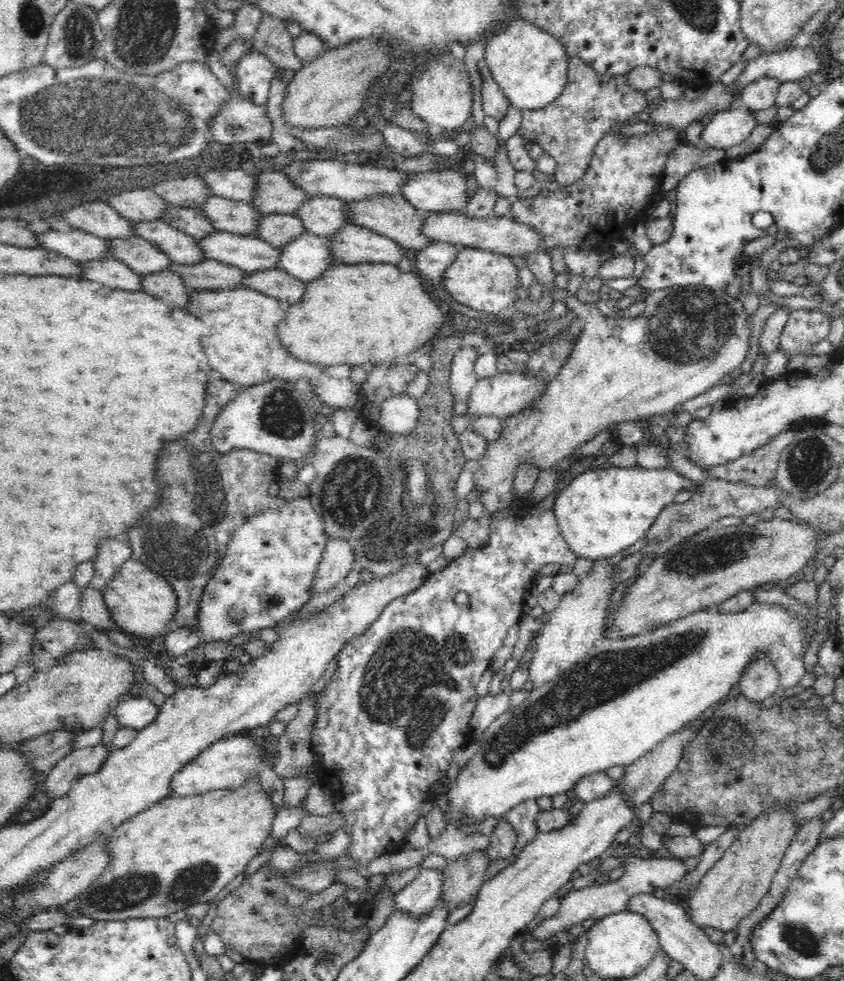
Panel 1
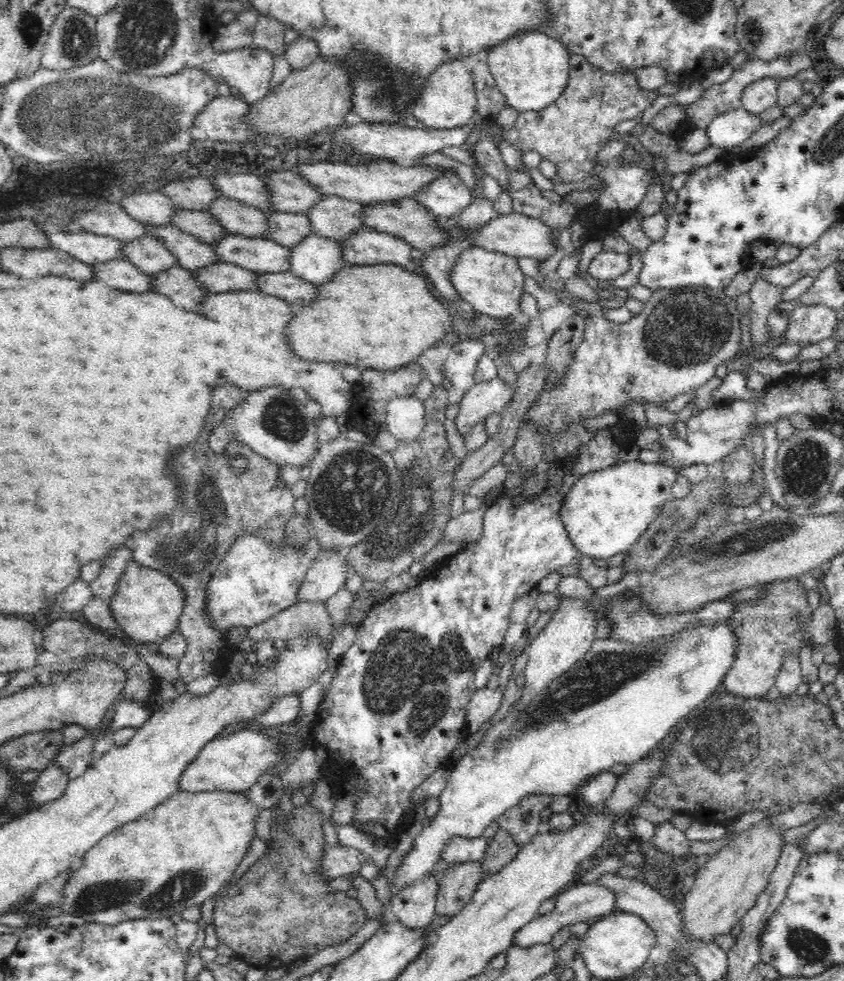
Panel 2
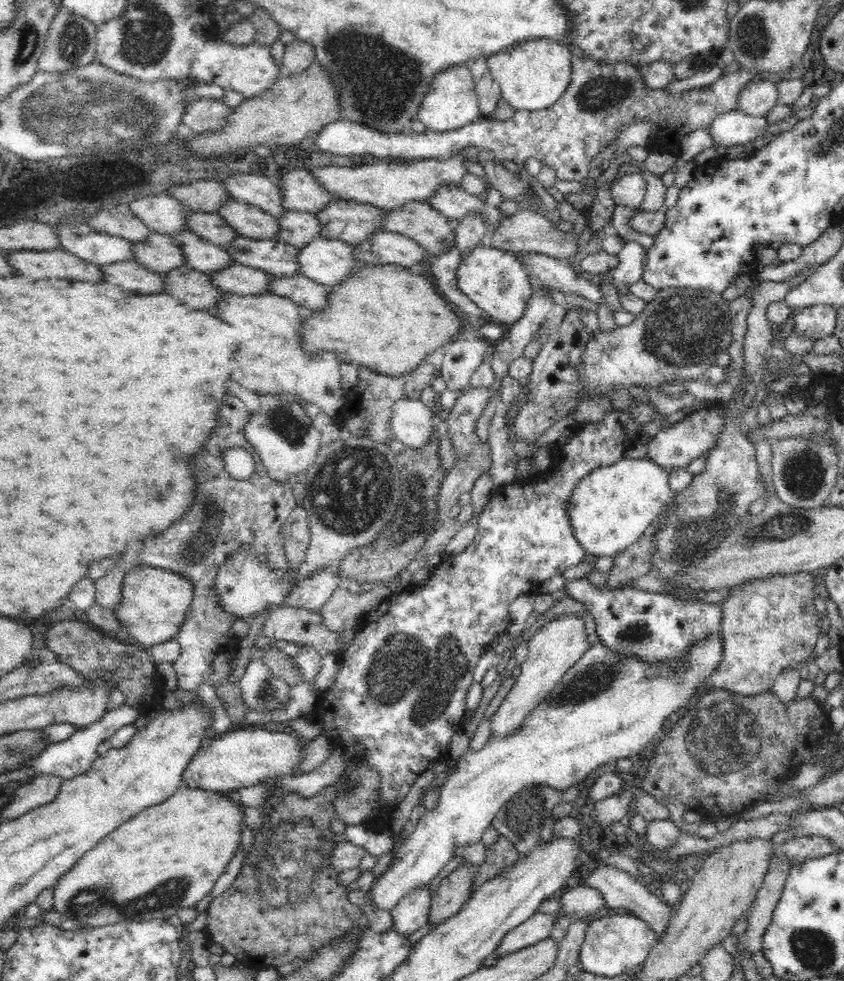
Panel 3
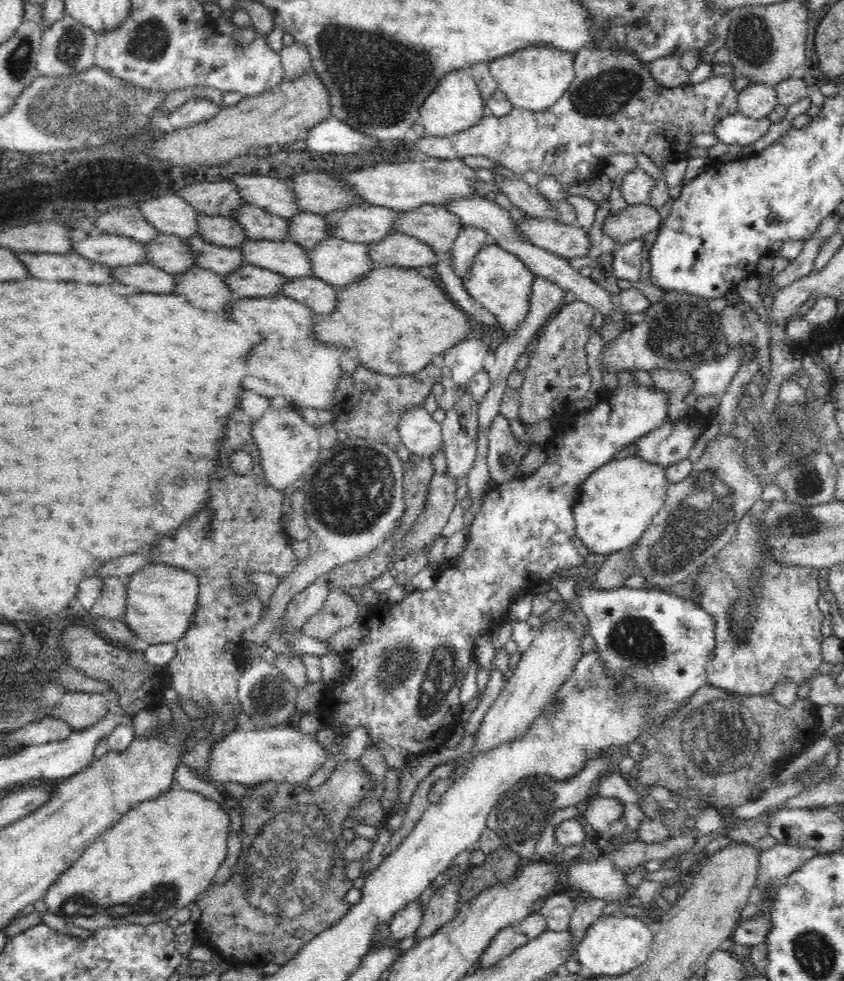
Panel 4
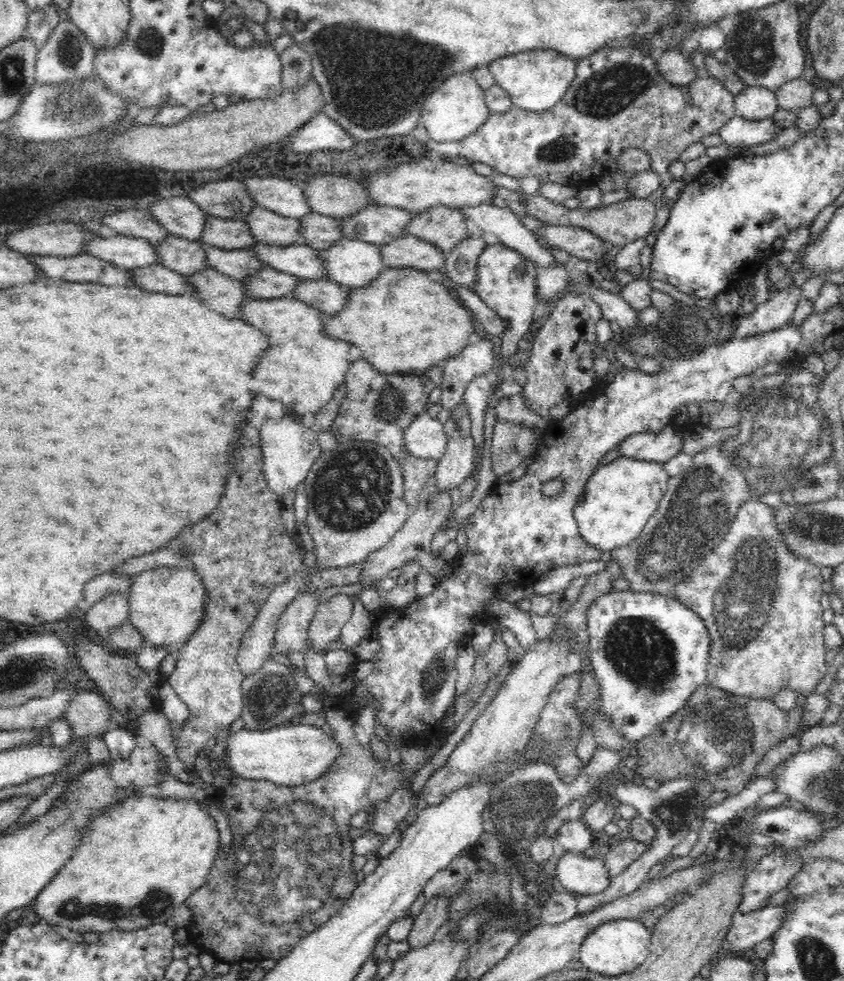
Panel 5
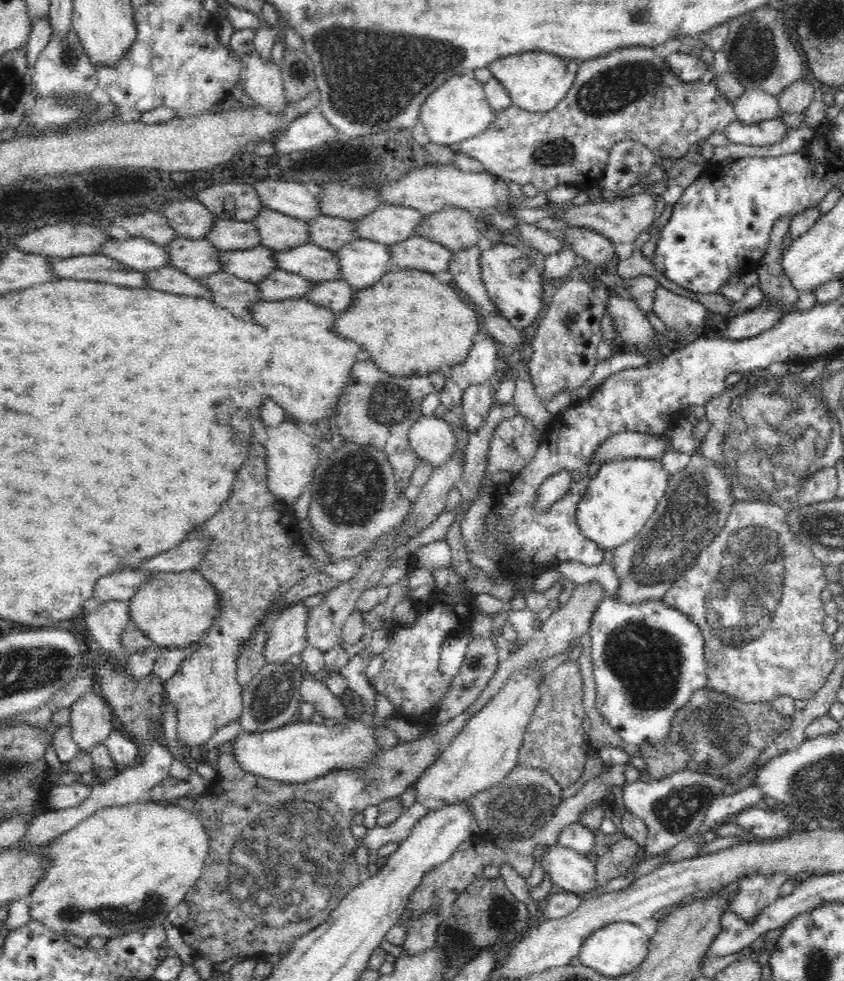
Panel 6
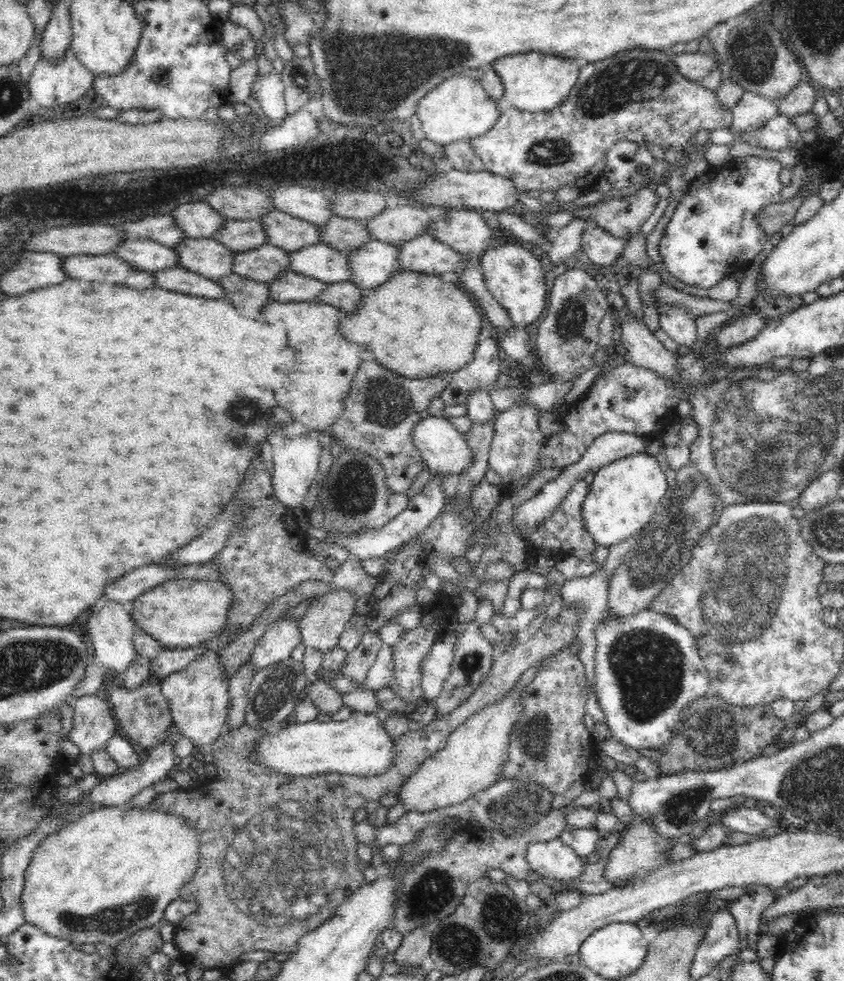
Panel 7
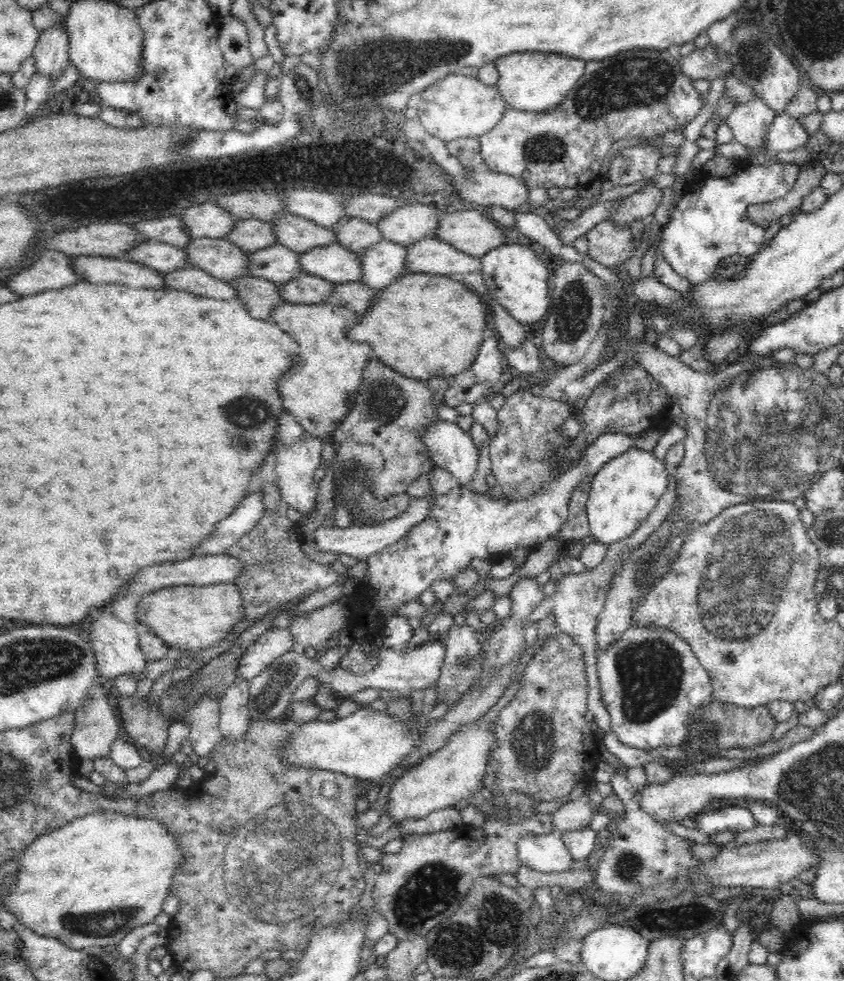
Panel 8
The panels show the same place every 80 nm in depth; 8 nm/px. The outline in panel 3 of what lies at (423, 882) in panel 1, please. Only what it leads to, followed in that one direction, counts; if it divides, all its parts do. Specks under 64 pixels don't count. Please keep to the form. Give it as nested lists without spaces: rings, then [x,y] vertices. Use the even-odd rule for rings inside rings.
[[[427,885],[424,889],[415,889],[415,892],[400,900],[391,910],[393,929],[398,934],[406,935],[420,930],[429,922],[432,896],[430,885]]]

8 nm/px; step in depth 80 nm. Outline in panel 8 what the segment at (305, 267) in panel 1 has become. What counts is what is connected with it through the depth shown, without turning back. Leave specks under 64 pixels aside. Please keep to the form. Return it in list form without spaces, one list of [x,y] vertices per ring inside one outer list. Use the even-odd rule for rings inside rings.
[[[383,238],[361,254],[360,268],[363,276],[360,282],[376,292],[385,289],[409,273],[406,268],[406,256],[407,249],[404,245]]]

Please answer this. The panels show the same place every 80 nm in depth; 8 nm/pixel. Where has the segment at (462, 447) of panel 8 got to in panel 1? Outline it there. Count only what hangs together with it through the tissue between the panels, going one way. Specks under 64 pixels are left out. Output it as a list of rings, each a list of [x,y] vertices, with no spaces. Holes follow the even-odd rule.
[[[395,395],[384,400],[380,406],[381,417],[378,428],[382,432],[409,434],[418,425],[417,399],[406,395]]]

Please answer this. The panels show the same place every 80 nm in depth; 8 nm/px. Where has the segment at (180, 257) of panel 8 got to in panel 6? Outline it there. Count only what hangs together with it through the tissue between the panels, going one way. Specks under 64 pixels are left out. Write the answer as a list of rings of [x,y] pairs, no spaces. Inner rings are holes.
[[[138,237],[125,241],[110,239],[100,248],[100,253],[142,273],[168,265],[170,260],[168,251],[163,246]]]

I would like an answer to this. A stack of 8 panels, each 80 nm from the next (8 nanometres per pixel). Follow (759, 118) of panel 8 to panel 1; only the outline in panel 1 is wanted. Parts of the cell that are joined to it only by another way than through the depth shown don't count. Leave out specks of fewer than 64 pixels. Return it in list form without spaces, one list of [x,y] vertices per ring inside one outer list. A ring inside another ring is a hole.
[[[762,76],[750,82],[741,91],[742,107],[752,110],[764,110],[775,104],[781,82],[776,78]]]

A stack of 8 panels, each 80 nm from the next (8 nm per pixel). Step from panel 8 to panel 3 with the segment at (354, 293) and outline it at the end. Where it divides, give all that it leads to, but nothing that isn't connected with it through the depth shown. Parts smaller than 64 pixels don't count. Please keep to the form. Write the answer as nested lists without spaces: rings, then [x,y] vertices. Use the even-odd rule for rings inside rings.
[[[308,276],[276,277],[268,286],[268,292],[284,296],[310,310],[324,310],[328,305],[331,288],[318,284]]]

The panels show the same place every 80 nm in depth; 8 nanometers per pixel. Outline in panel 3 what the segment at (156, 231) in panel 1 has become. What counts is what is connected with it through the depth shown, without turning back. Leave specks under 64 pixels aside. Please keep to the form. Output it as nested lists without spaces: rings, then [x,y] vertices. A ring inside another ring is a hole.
[[[192,230],[172,234],[172,239],[176,245],[180,245],[185,264],[198,272],[210,275],[223,271],[234,263],[225,247],[205,241]]]

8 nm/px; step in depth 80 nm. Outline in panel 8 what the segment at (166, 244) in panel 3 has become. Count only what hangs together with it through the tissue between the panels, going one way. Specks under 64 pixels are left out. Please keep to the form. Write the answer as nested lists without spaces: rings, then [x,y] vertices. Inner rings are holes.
[[[194,238],[186,246],[189,266],[198,267],[213,278],[232,283],[249,275],[248,253],[230,239]]]

